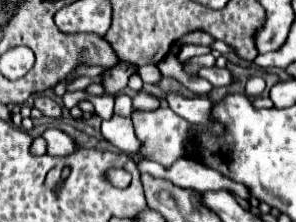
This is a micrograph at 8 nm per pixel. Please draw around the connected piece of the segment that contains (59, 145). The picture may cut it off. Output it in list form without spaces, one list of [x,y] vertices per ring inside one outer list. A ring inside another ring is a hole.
[[[57,128],[45,130],[43,138],[47,140],[47,152],[53,156],[67,156],[67,154],[75,152],[74,140],[71,140],[71,136],[67,136],[65,132],[61,132]]]

